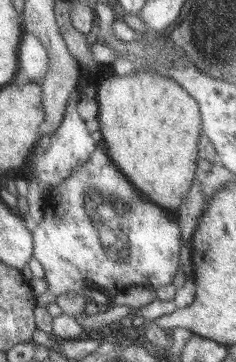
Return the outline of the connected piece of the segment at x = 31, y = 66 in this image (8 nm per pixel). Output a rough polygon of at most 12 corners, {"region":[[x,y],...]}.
{"region":[[22,31],[18,69],[41,86],[50,67],[48,48]]}

